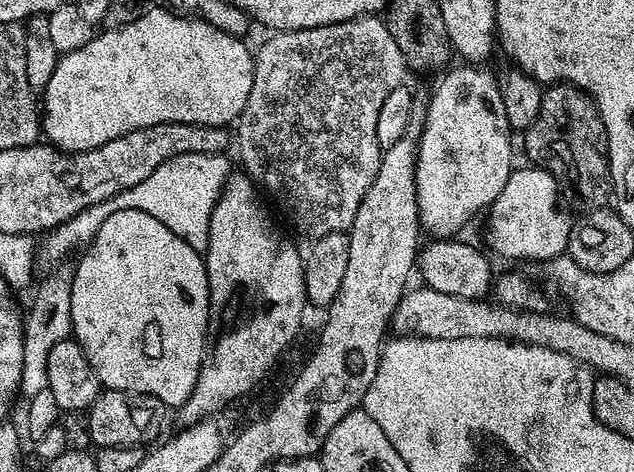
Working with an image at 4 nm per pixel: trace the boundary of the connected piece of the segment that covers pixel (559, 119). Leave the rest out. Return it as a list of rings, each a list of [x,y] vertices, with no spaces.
[[[566,82],[562,84],[552,84],[546,89],[541,98],[541,110],[539,117],[525,129],[527,136],[527,152],[532,156],[534,163],[551,173],[556,180],[560,181],[564,189],[571,188],[571,192],[579,200],[584,200],[588,209],[604,207],[608,203],[607,199],[612,199],[613,185],[611,183],[611,159],[607,153],[607,135],[603,119],[599,113],[599,108],[594,100],[582,92],[579,88],[574,88]]]

